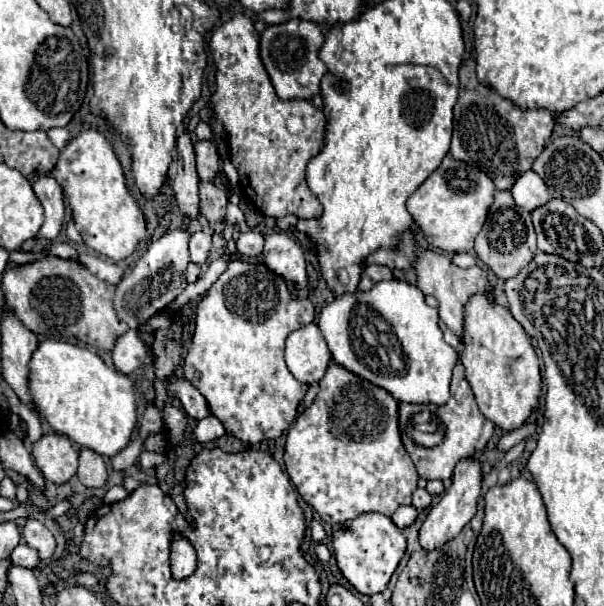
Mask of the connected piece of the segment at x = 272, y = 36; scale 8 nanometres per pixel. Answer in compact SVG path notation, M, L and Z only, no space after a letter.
M299 18L269 26L265 32L259 34L261 60L281 100L291 100L291 98L307 100L319 92L319 80L325 74L325 64L319 60L317 52L323 46L323 40L325 38L315 22L307 22Z

